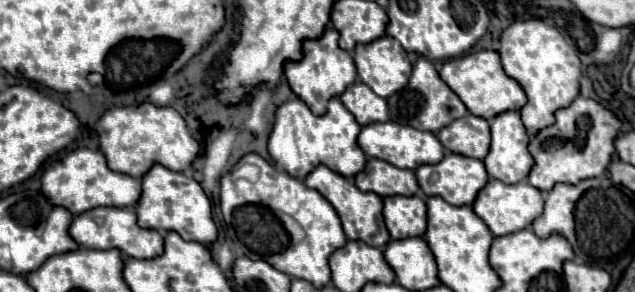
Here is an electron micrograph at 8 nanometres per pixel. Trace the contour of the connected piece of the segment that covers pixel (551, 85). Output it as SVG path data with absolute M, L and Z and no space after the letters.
M517 20L501 32L499 56L505 74L517 80L527 94L527 104L521 108L521 120L529 134L537 134L551 126L555 122L555 110L569 106L577 98L581 60L557 28L547 26L541 20Z

